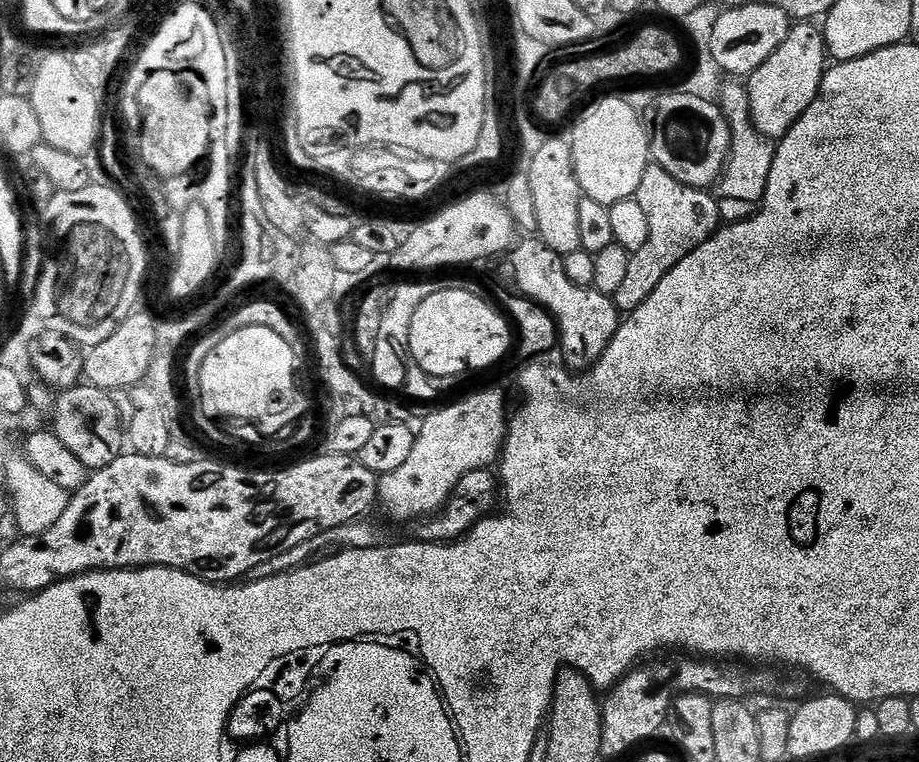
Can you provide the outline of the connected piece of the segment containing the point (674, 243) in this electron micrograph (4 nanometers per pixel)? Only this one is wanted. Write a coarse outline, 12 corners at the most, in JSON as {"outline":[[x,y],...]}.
{"outline":[[649,163],[646,246],[614,297],[638,310],[722,224],[717,197]]}

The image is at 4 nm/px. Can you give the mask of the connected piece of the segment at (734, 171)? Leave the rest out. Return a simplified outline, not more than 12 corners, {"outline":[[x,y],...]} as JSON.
{"outline":[[748,90],[718,97],[732,131],[718,192],[759,205],[776,149],[751,120]]}

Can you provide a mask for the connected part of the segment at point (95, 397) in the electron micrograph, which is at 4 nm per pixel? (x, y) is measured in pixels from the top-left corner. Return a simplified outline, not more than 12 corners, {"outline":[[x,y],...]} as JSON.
{"outline":[[87,382],[59,393],[51,431],[95,470],[125,451],[113,393]]}

